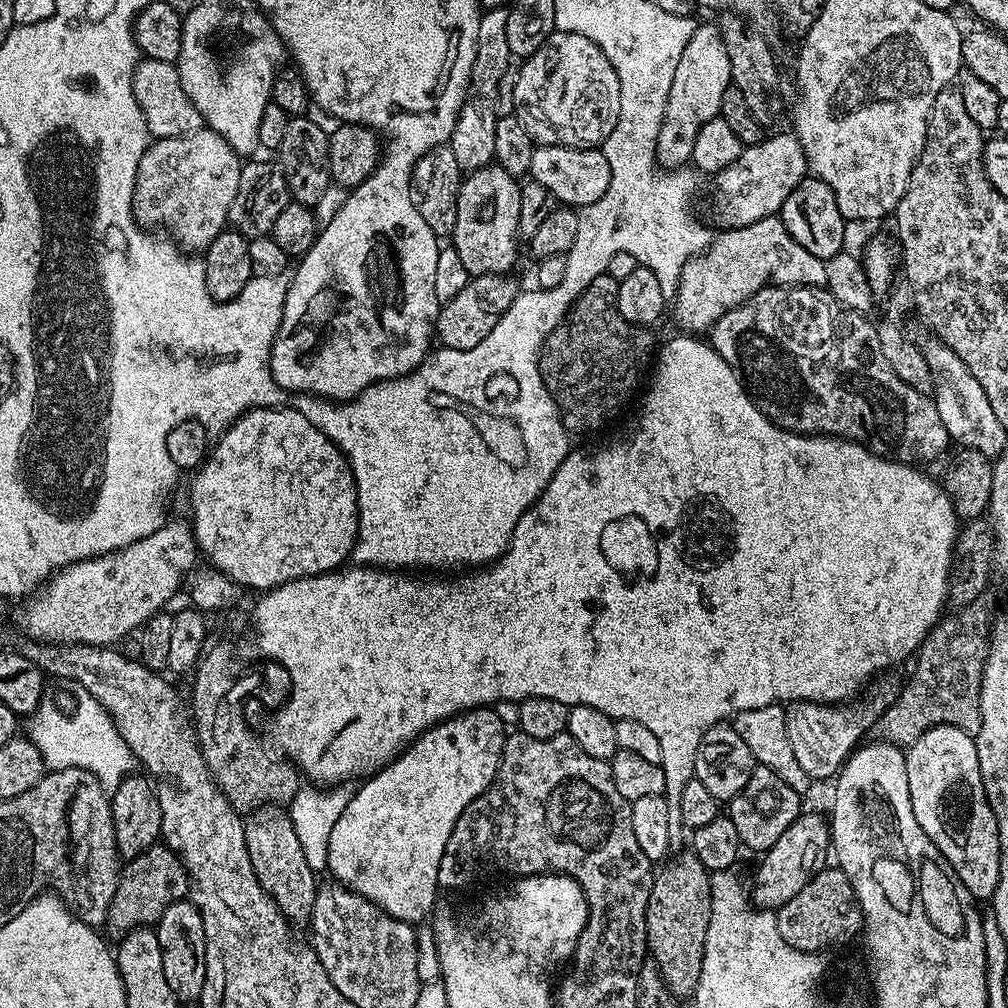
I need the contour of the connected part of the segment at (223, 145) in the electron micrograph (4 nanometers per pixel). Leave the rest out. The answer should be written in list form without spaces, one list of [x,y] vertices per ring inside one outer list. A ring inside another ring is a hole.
[[[207,126],[198,132],[191,132],[188,136],[157,139],[149,143],[136,170],[136,188],[132,191],[132,215],[135,216],[137,225],[145,229],[165,228],[173,236],[171,239],[185,253],[199,253],[207,248],[210,242],[214,242],[220,232],[225,231],[230,202],[234,202],[234,194],[238,194],[241,167],[240,153],[235,152],[220,135]]]

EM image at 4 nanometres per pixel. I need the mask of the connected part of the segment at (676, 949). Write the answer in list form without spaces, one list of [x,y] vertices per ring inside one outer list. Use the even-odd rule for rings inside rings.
[[[690,850],[673,855],[664,866],[661,872],[659,869],[652,877],[650,902],[646,906],[648,950],[668,989],[678,998],[691,997],[702,973],[703,947],[710,923],[710,873]]]

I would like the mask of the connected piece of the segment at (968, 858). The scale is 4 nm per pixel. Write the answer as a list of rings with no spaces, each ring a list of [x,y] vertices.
[[[938,726],[926,730],[918,742],[909,744],[906,749],[906,782],[910,782],[910,806],[914,806],[914,818],[918,826],[926,830],[930,842],[934,842],[946,862],[950,862],[954,874],[958,874],[962,886],[970,890],[973,898],[980,902],[991,901],[1000,873],[998,822],[982,786],[975,739],[954,726]]]

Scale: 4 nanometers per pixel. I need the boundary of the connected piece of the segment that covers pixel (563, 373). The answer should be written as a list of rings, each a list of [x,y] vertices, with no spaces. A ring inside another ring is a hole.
[[[610,275],[594,278],[594,282],[586,286],[586,290],[577,298],[562,323],[550,333],[540,350],[540,377],[546,386],[548,397],[556,403],[560,421],[569,434],[596,432],[599,428],[606,427],[631,402],[632,395],[641,391],[649,375],[654,349],[657,347],[656,340],[648,333],[651,331],[647,327],[631,324],[626,322],[626,318],[622,318],[616,305],[619,289],[618,281]]]

